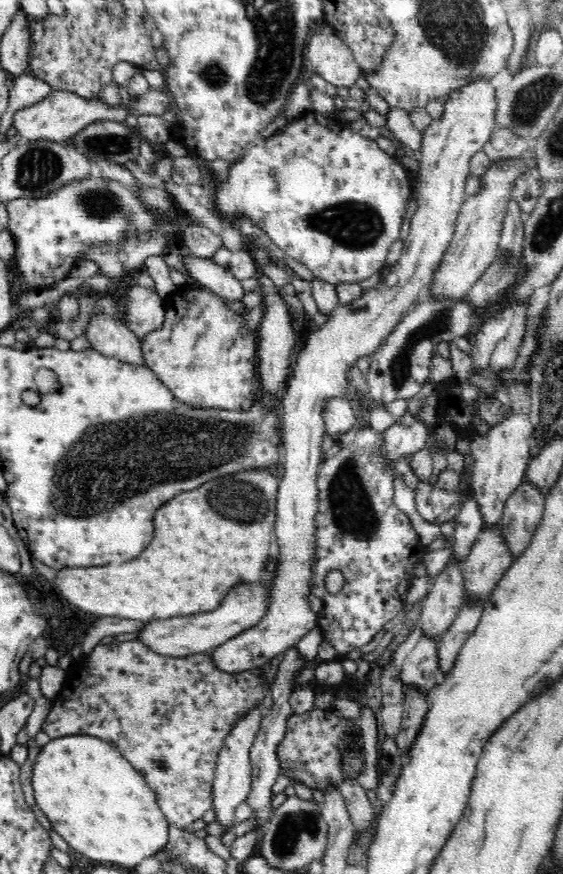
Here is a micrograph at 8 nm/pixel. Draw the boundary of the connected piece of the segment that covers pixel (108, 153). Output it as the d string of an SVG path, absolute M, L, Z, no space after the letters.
M97 121L83 128L69 144L85 156L88 153L98 158L106 158L112 164L126 166L126 162L142 162L140 142L142 138L136 130L125 123Z

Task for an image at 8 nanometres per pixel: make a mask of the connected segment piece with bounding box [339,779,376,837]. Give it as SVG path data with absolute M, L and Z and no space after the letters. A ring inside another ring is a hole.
M344 779L339 789L345 799L348 815L354 823L354 837L363 830L371 830L370 822L372 822L372 818L376 817L376 814L372 808L374 804L370 803L366 796L367 790L356 779Z

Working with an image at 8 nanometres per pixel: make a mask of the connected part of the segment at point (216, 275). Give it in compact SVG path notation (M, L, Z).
M192 253L191 257L183 257L189 274L202 286L222 296L224 299L236 300L241 305L244 298L244 288L241 280L234 278L234 275L223 266L216 264L210 258L200 258Z

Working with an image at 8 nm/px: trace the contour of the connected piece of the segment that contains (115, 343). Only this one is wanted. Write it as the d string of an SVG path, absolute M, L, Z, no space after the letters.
M92 314L90 319L82 335L89 340L92 349L128 364L145 365L140 338L124 322L107 314Z

